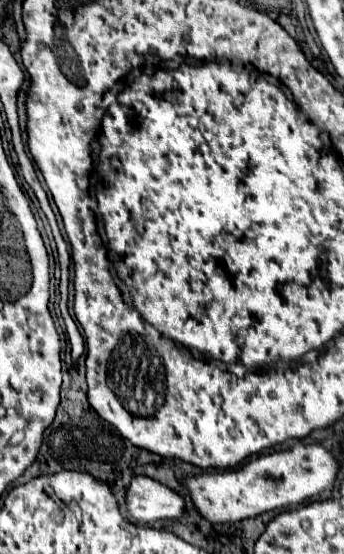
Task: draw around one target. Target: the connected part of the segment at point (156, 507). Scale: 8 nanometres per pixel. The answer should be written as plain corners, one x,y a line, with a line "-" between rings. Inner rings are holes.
137,475
127,487
127,511
139,523
179,519
183,515
183,509
183,499
151,477

